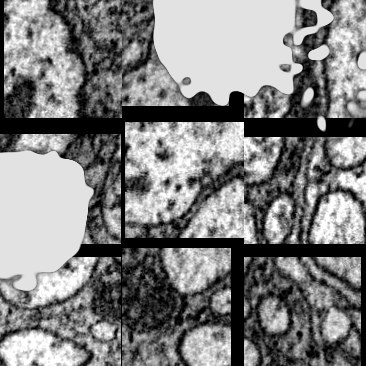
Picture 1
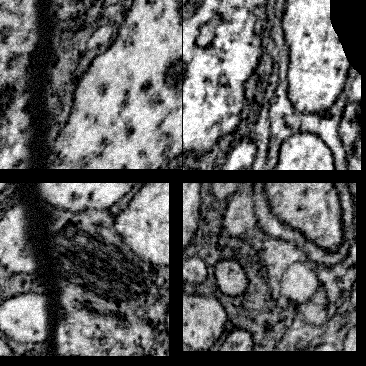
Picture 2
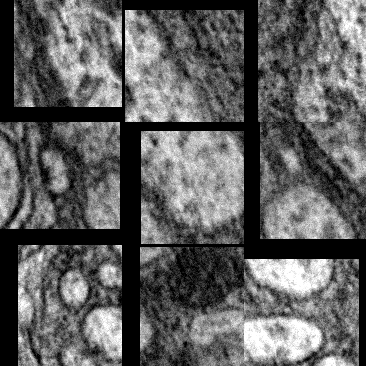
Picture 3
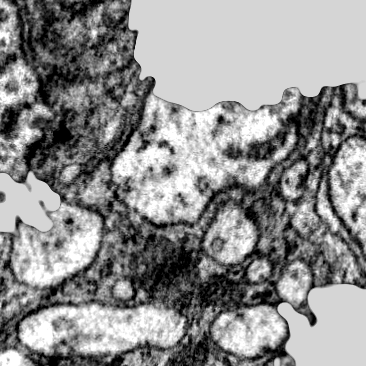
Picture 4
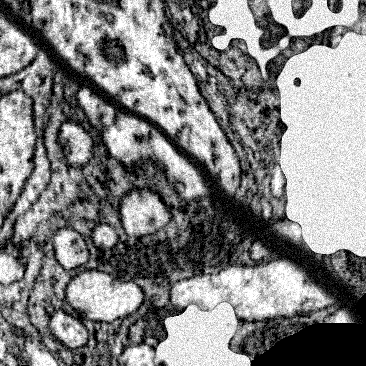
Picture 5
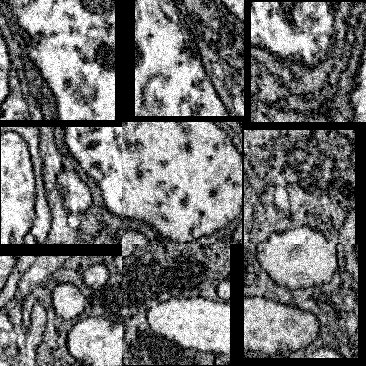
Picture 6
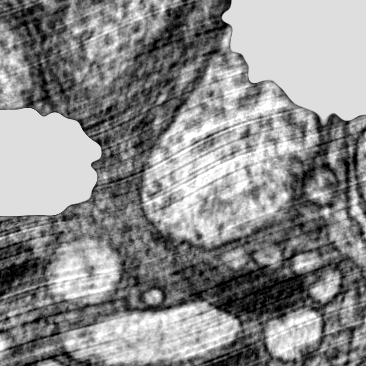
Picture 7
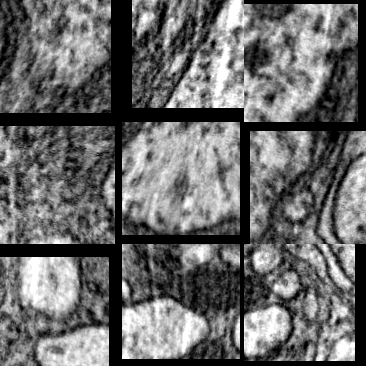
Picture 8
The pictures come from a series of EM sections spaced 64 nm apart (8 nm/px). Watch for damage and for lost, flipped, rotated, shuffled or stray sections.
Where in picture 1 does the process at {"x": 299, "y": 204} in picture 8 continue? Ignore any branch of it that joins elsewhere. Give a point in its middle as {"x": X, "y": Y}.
{"x": 278, "y": 219}

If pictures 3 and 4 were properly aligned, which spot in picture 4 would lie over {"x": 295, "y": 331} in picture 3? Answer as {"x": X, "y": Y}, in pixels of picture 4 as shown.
{"x": 45, "y": 321}

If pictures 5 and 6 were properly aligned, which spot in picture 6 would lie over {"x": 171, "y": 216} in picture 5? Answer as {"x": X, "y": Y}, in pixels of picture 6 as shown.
{"x": 157, "y": 243}

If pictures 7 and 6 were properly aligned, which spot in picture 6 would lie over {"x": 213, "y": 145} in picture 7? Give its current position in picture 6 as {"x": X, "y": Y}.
{"x": 171, "y": 152}

